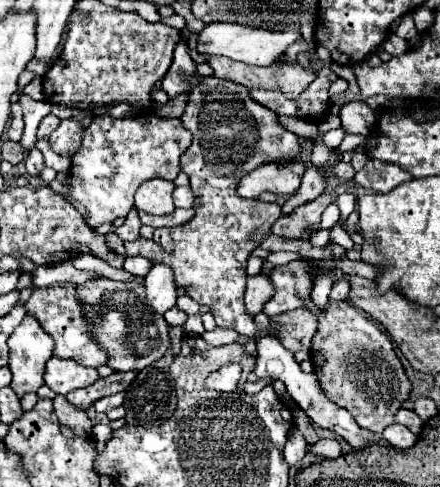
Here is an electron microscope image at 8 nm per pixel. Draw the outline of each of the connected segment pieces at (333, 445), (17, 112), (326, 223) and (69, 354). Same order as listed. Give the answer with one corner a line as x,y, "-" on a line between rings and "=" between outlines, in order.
321,438
315,446
311,446
311,452
321,456
321,458
339,458
341,456
341,444
337,440
331,440
331,438
=
13,102
11,126
9,126
9,130
7,130
7,136
9,136
11,140
19,142
21,136
23,136
23,128
25,128
25,124
23,124
23,110
21,110
21,104
19,104
19,102
=
331,204
331,206
325,208
325,212
323,212
323,216
321,216
321,222
309,228
312,233
318,232
319,230
331,230
331,228
337,224
337,220
339,220
339,208
337,208
335,204
=
57,284
57,286
47,286
47,288
35,288
31,298
27,300
25,308
27,308
29,314
33,314
39,320
39,324
45,328
45,332
53,336
57,358
69,358
69,360
75,360
75,362
89,366
89,368
99,368
99,366
107,364
109,356
93,340
91,330
89,330
87,322
83,320
81,304
77,300
77,288
73,284

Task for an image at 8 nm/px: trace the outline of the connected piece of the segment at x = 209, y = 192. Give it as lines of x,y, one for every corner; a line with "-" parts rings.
215,76
205,78
203,84
189,94
181,122
193,134
193,144
181,156
181,170
191,178
195,216
171,228
175,250
167,254
157,242
145,238
123,242
117,234
105,236
107,246
121,256
145,256
155,264
171,266
177,286
183,286
195,302
211,306
219,328
233,328
241,336
257,338
261,328
255,324
253,316
247,314
243,302
245,268
249,254
255,250
253,236
271,234
271,226
277,216
281,216
281,206
245,200
237,196
235,188
241,176
261,164
297,158
301,152
299,136
283,128
277,122
277,114
255,102
245,86
217,80

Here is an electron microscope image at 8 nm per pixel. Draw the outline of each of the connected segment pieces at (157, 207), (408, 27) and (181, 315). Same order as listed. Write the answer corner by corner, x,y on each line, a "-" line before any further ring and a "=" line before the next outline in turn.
161,178
143,182
135,192
135,208
149,214
157,214
157,216
165,216
173,212
175,210
171,200
173,188
175,188
173,182
167,182
=
410,13
402,17
400,24
395,30
395,33
405,40
409,40
417,35
418,31
=
177,306
173,310
169,310
169,312
165,312
163,316
165,316
169,326
183,326
187,322
187,314
183,310
179,310

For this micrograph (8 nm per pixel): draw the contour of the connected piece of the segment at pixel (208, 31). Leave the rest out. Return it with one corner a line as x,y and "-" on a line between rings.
299,22
291,24
283,32
269,32
261,28
249,28
249,26
239,26
239,24
207,24
199,32
199,42
197,42
197,52
199,54
209,54
209,56
227,56
231,60
239,60
243,64
253,64
253,66
269,66
277,56
285,54
285,50
299,38

